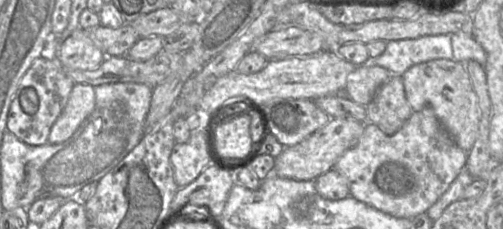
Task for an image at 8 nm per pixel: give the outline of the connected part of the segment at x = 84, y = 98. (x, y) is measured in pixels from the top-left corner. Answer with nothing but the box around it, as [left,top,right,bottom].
[48,83,94,144]

